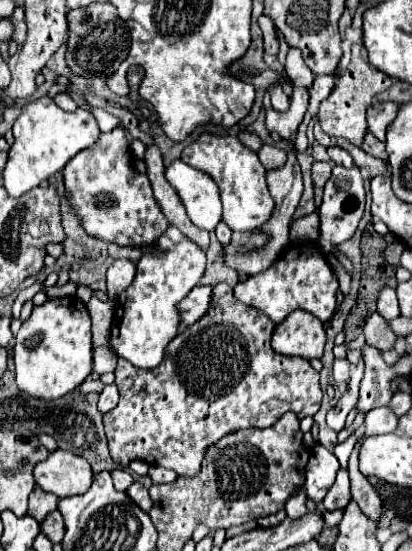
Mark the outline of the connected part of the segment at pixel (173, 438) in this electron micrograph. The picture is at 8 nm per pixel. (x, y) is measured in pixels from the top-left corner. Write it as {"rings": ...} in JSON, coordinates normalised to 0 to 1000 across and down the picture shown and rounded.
{"rings":[[[527,514],[517,521],[517,546],[512,546],[512,557],[507,557],[502,572],[493,579],[483,579],[478,586],[449,593],[410,623],[410,633],[400,637],[400,652],[391,655],[391,662],[381,662],[381,670],[333,670],[333,666],[313,662],[313,655],[289,652],[289,662],[279,670],[279,699],[289,702],[294,728],[289,728],[289,735],[274,746],[265,746],[265,750],[250,753],[250,771],[255,771],[255,786],[260,786],[260,800],[265,800],[265,819],[269,819],[274,837],[289,840],[289,844],[299,844],[299,848],[308,848],[318,837],[342,833],[342,837],[357,837],[362,844],[391,844],[391,848],[420,851],[439,866],[468,866],[488,851],[488,833],[493,833],[498,819],[517,804],[527,804],[536,793],[556,789],[556,786],[570,786],[580,779],[604,779],[604,775],[643,779],[643,775],[658,775],[697,746],[711,746],[726,760],[750,757],[750,753],[765,753],[774,746],[779,721],[784,721],[779,702],[774,702],[774,677],[735,648],[706,652],[706,648],[682,648],[677,641],[663,641],[663,633],[658,633],[658,604],[663,604],[663,597],[667,597],[667,590],[663,590],[663,583],[653,583],[653,575],[643,568],[633,568],[629,561],[614,561],[609,554],[595,554],[595,550],[575,546],[570,535],[566,535],[566,525],[556,517]]]}

